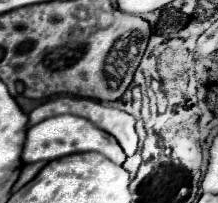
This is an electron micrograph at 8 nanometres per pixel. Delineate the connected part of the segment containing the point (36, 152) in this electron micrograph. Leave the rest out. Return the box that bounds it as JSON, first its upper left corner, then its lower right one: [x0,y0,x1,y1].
[22,115,126,165]

